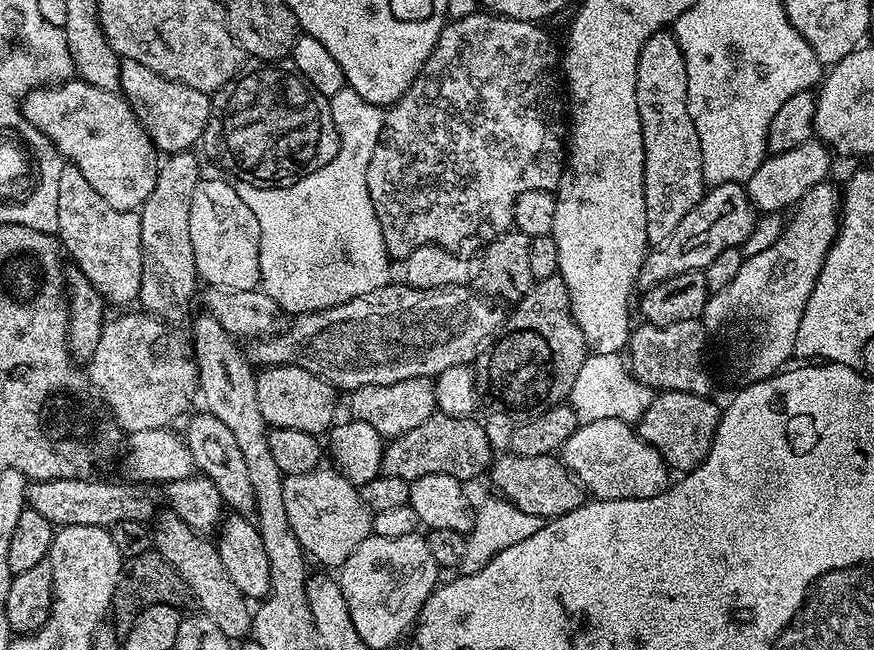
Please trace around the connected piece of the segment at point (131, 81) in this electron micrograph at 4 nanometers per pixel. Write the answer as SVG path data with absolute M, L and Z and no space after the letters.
M127 58L120 61L119 91L130 101L136 117L161 153L187 152L203 141L206 122L210 122L212 113L212 96L209 93L166 78L150 70L150 66Z

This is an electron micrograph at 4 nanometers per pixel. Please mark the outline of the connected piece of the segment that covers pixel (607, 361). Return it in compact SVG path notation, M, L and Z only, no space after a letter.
M590 354L574 378L570 403L576 412L577 421L589 424L598 418L618 418L629 422L639 421L640 416L650 406L654 392L641 380L636 379L620 354Z

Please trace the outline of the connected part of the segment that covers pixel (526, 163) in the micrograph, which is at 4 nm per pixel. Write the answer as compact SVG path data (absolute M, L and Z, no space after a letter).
M481 11L445 23L430 58L422 66L406 94L402 94L402 98L384 113L384 129L380 131L374 154L370 158L366 184L374 202L374 210L378 214L378 222L382 226L382 236L388 247L389 257L400 262L404 262L408 255L419 247L440 245L441 248L456 250L463 240L470 239L476 231L485 232L485 237L488 238L509 231L513 227L515 204L519 196L527 191L559 188L560 179L566 171L566 100L562 95L562 56L557 45L556 48L552 45L551 38L543 32L539 23L511 20L507 16Z

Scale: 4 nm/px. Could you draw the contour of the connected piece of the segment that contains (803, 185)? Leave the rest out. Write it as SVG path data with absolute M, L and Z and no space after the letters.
M816 138L802 142L802 146L794 146L794 150L765 155L758 170L754 170L754 174L746 182L748 197L761 213L780 212L788 207L791 209L800 203L811 188L829 179L828 167L832 160L834 161L834 156L828 144Z

